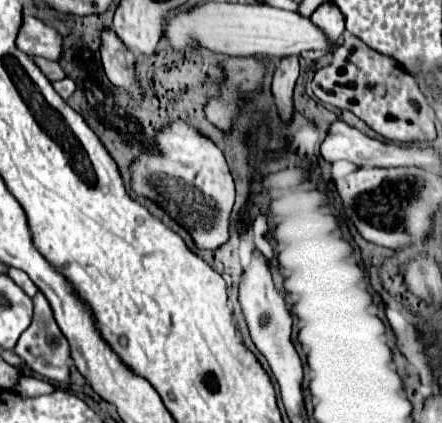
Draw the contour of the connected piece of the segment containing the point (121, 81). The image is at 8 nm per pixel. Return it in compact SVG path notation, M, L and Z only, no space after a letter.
M109 28L101 34L101 62L107 78L115 86L127 88L135 100L141 100L141 90L135 80L135 56Z

